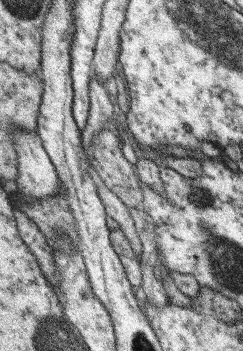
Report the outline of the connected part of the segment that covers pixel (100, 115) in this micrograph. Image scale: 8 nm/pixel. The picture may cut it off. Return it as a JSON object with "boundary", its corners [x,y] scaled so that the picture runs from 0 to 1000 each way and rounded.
{"boundary":[[[383,202],[362,274],[370,276],[370,325],[358,330],[354,362],[333,376],[337,419],[346,425],[374,413],[383,393],[416,365],[457,356],[453,336],[465,316],[440,254],[412,236]]]}

